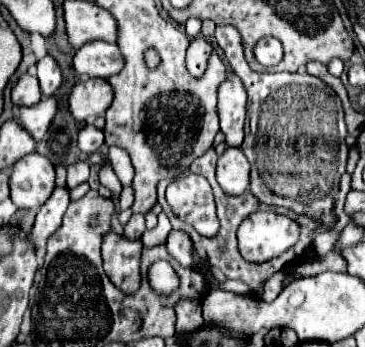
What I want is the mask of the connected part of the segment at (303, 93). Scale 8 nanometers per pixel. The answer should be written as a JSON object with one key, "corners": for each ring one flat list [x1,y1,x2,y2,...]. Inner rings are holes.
{"corners":[[230,25,216,27,214,37,248,93,246,139,242,143,242,151,252,165,250,191,258,201,272,207,284,207,310,217,324,215,324,219,316,219,320,223,320,227,312,231,312,239,316,239,330,231,338,221,336,215,332,215,334,197,340,191,340,177,346,171,346,125,338,95,308,73,252,73,242,53,240,35],[316,127,320,127,318,149,306,149,312,143,312,135,318,133]]}

